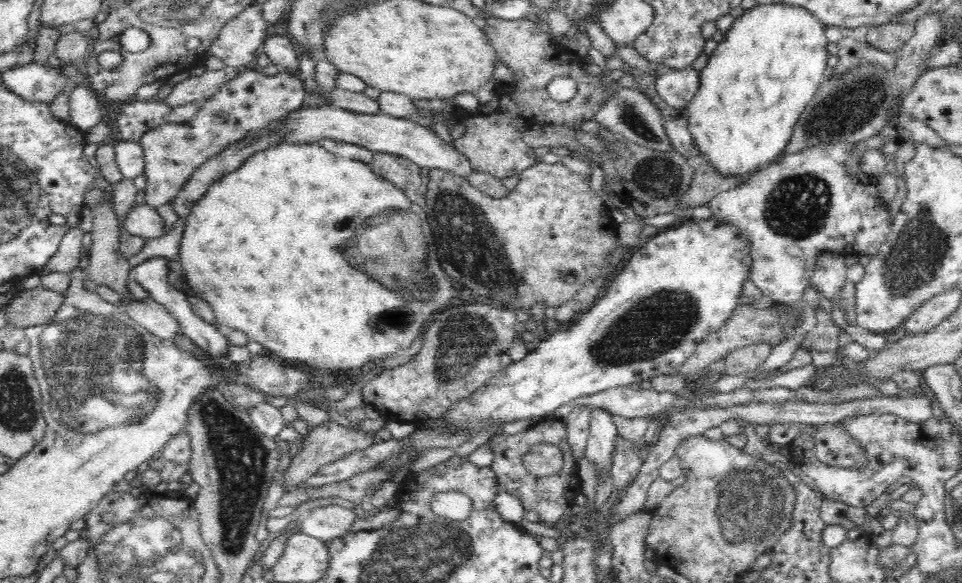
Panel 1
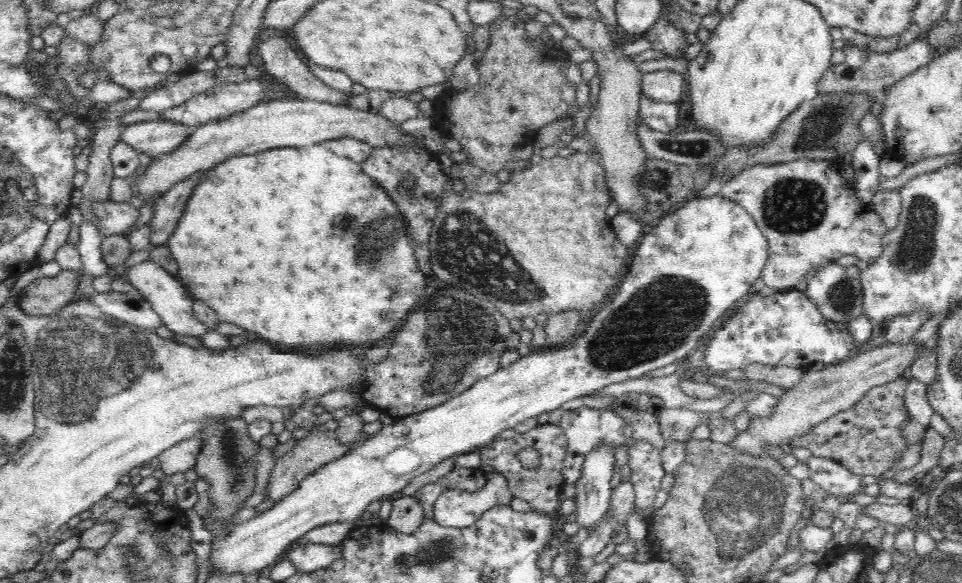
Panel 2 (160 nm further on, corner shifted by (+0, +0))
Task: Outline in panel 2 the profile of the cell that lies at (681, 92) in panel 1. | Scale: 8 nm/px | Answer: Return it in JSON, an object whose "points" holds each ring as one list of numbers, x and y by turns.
{"points":[[670,70,646,72,642,77,643,95,660,102,677,103,684,92,685,75]]}

